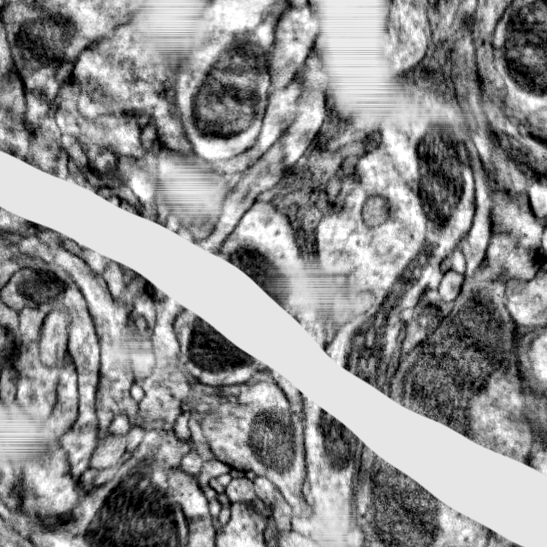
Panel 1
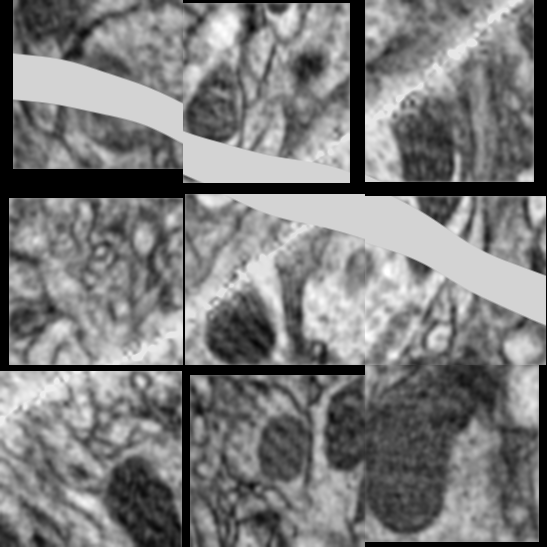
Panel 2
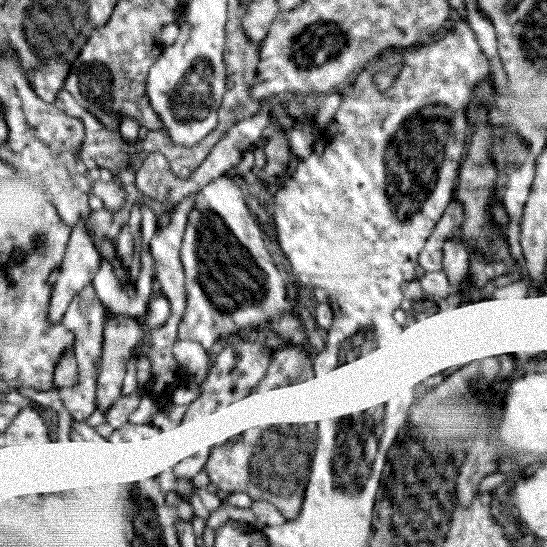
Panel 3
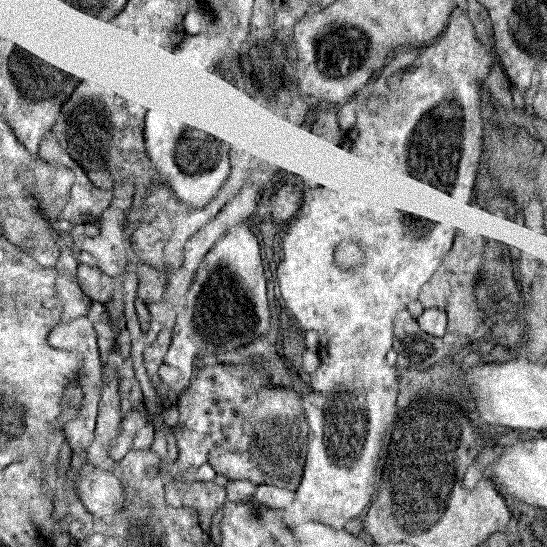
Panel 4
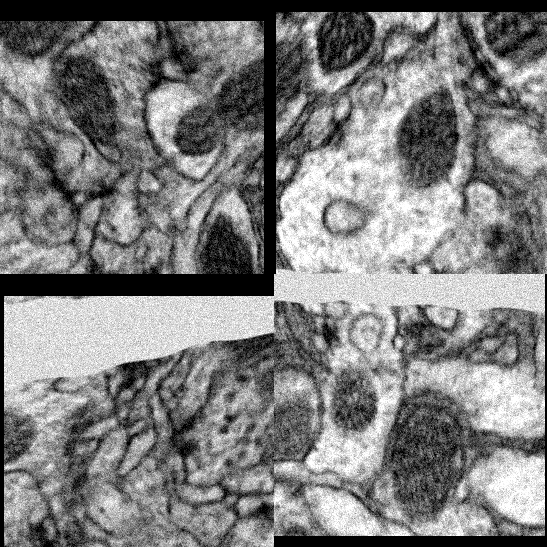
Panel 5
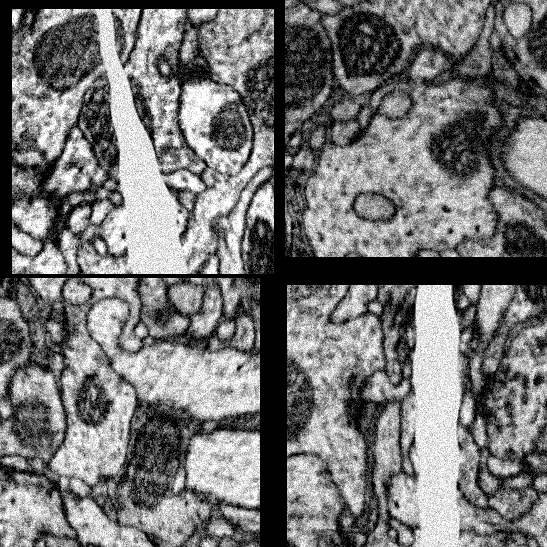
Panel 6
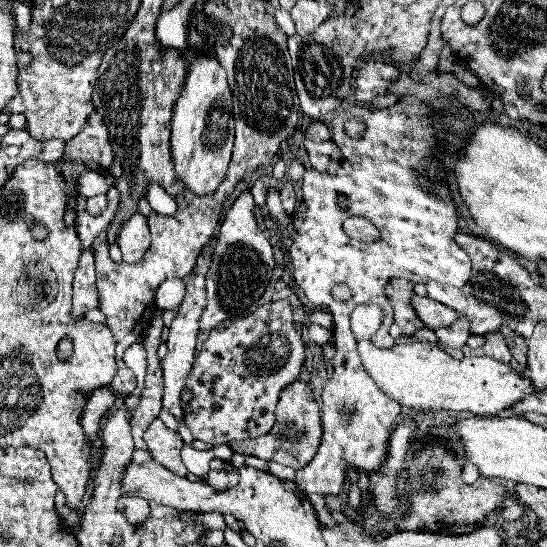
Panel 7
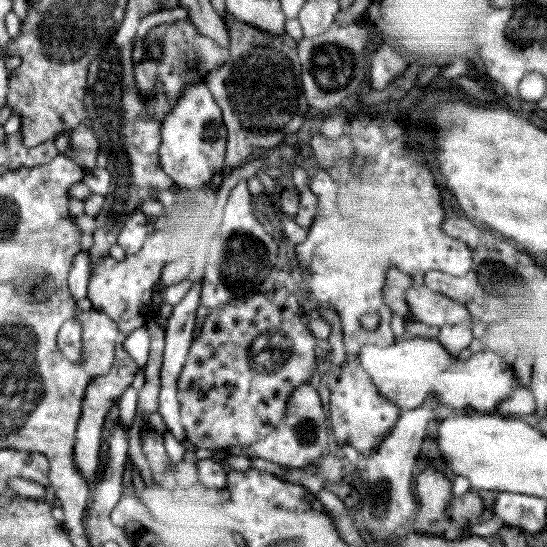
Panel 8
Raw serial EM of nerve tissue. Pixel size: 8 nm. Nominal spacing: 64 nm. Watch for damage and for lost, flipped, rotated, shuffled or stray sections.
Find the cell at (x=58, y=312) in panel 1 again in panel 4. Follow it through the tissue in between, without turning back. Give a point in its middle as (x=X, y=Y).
(x=75, y=303)

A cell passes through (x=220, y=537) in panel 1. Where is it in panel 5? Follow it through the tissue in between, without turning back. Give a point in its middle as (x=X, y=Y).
(x=262, y=540)

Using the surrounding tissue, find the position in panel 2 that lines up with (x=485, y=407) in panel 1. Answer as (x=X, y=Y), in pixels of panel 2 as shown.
(x=463, y=445)

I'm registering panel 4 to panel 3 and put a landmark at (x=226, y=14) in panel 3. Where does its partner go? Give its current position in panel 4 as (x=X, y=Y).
(x=253, y=9)

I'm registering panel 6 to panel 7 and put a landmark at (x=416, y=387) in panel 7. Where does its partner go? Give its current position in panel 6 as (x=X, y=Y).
(x=154, y=387)

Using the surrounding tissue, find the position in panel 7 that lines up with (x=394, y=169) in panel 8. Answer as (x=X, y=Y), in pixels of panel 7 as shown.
(x=390, y=173)

